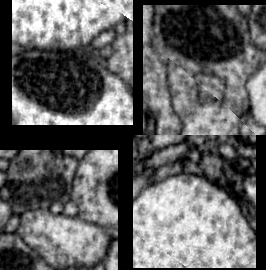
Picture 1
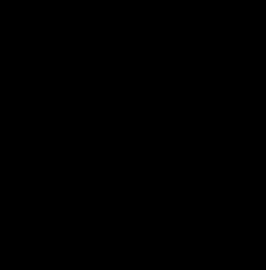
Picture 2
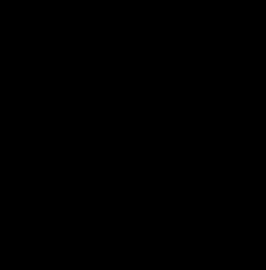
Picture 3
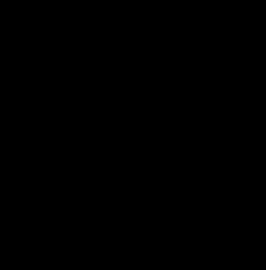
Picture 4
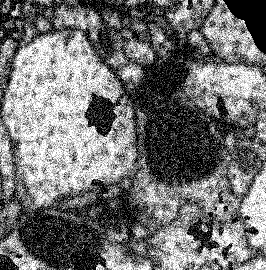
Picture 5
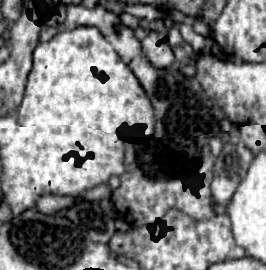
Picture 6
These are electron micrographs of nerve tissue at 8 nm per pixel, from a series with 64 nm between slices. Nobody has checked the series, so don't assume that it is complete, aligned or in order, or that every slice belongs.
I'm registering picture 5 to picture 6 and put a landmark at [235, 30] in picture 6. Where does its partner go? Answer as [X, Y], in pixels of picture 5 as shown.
[220, 31]

